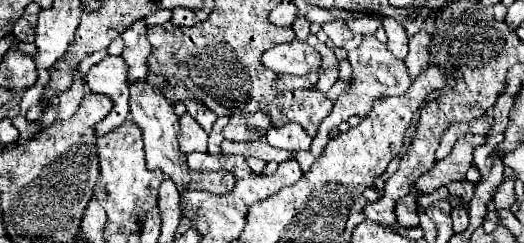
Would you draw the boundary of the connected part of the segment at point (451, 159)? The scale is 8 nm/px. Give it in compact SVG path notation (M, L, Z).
M459 136L453 150L449 152L449 156L443 158L441 162L437 162L431 168L431 172L423 174L415 182L415 188L421 194L431 194L437 188L447 186L449 182L465 180L465 174L471 168L471 162L473 162L473 150L481 144L485 144L485 142L487 142L485 136Z

